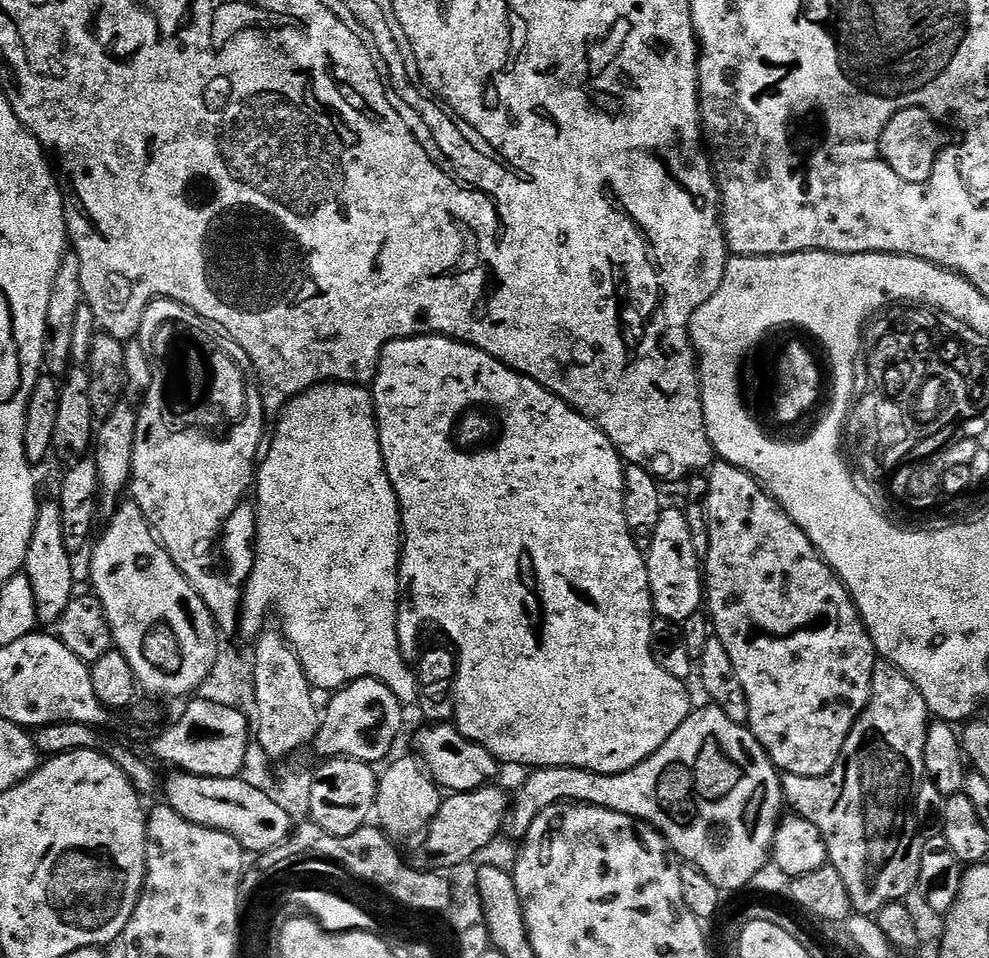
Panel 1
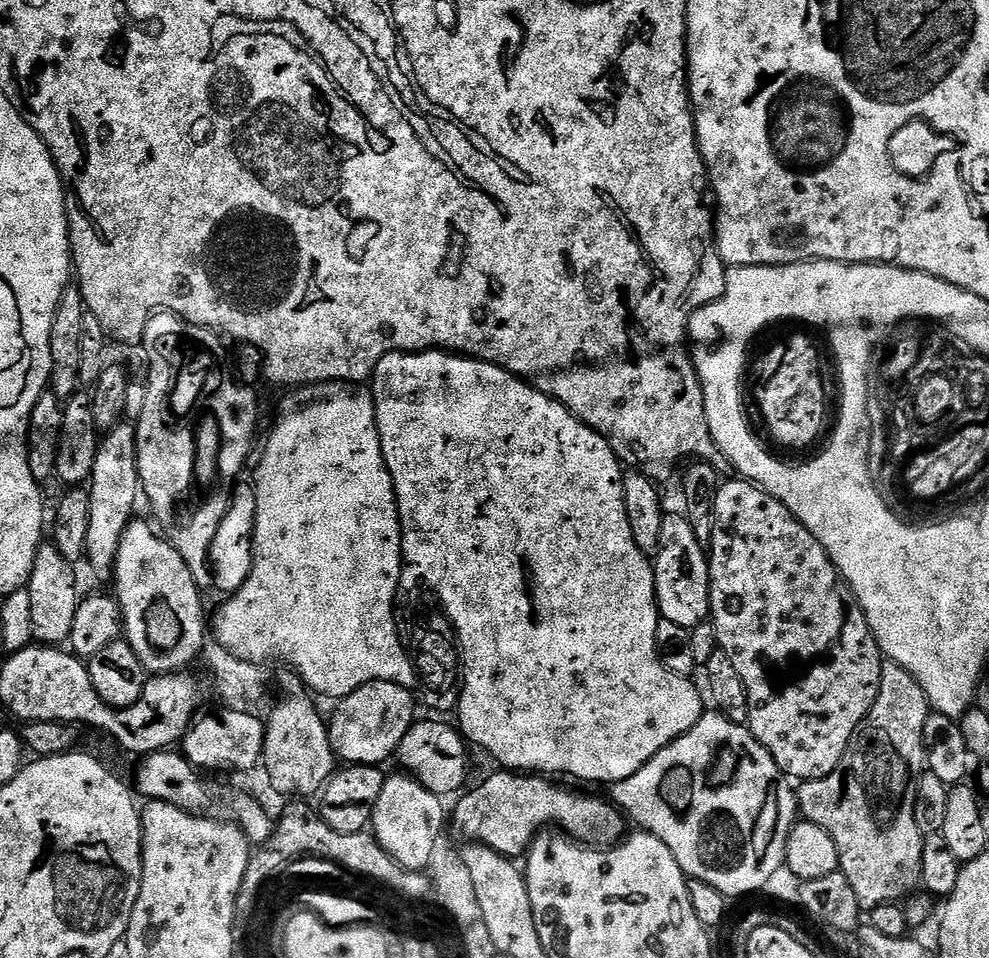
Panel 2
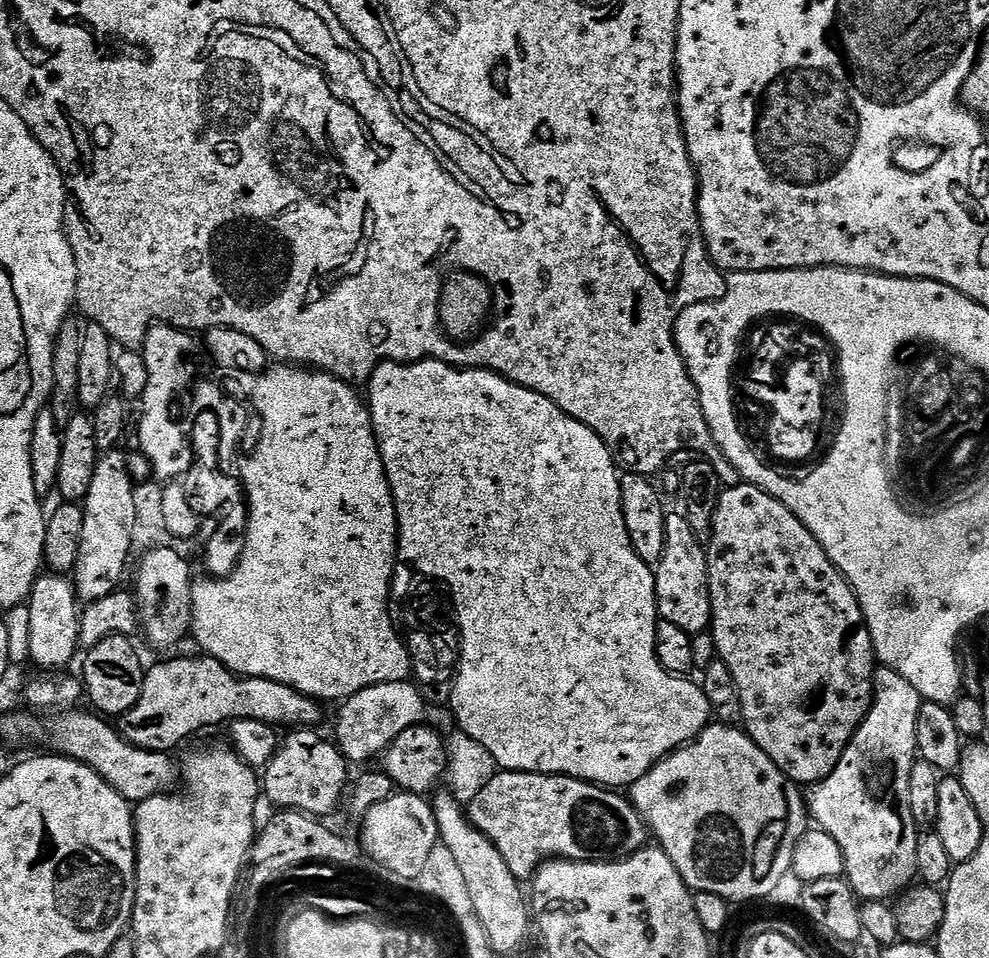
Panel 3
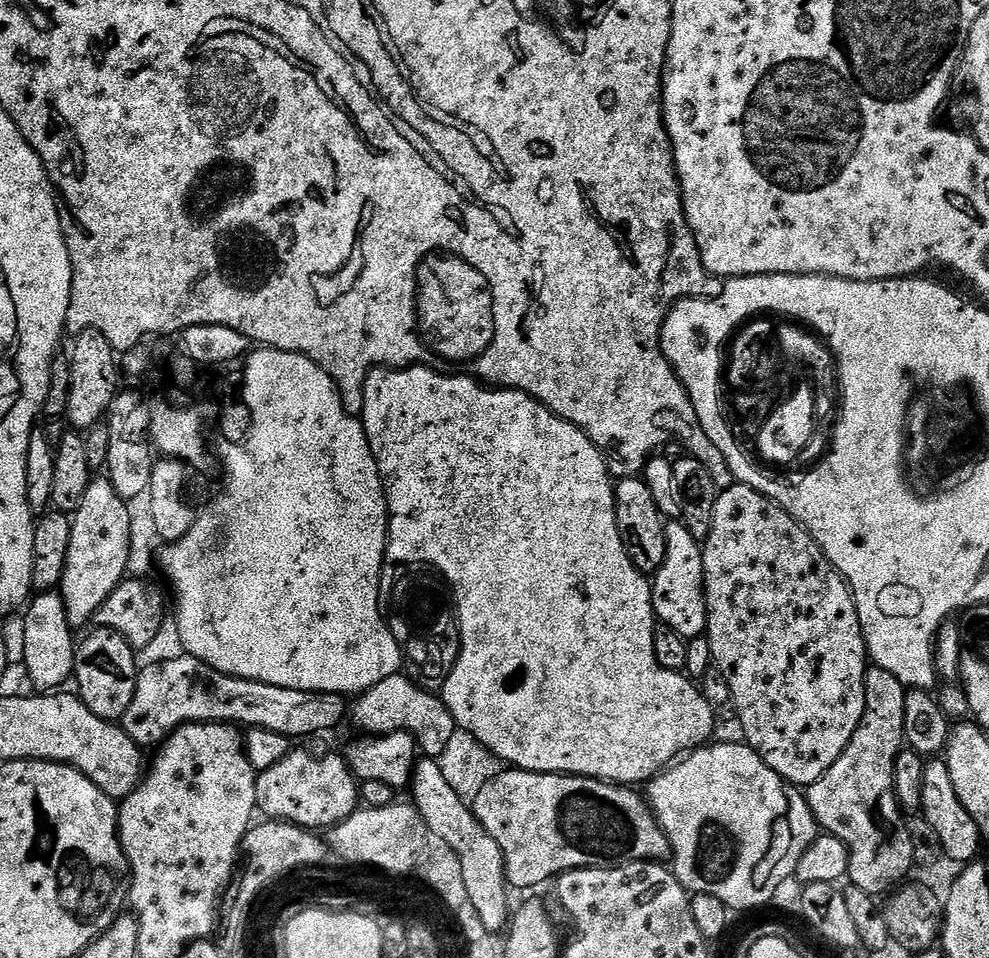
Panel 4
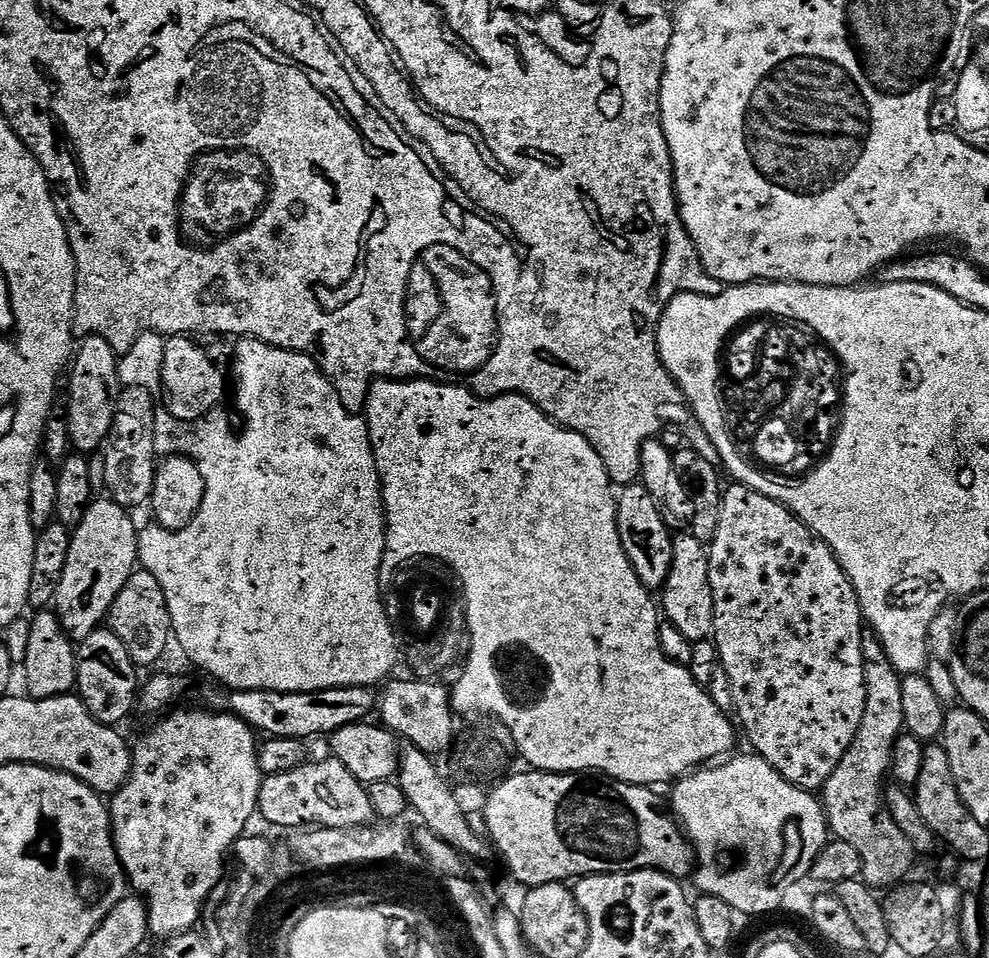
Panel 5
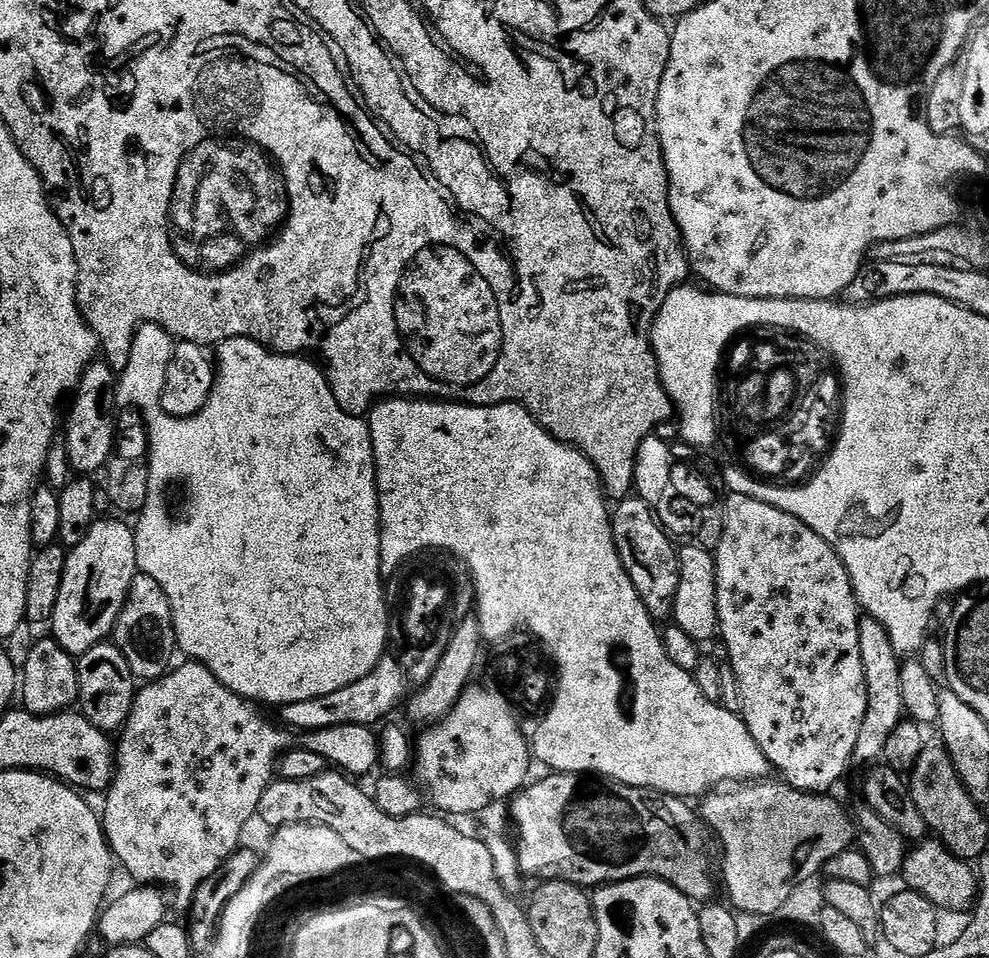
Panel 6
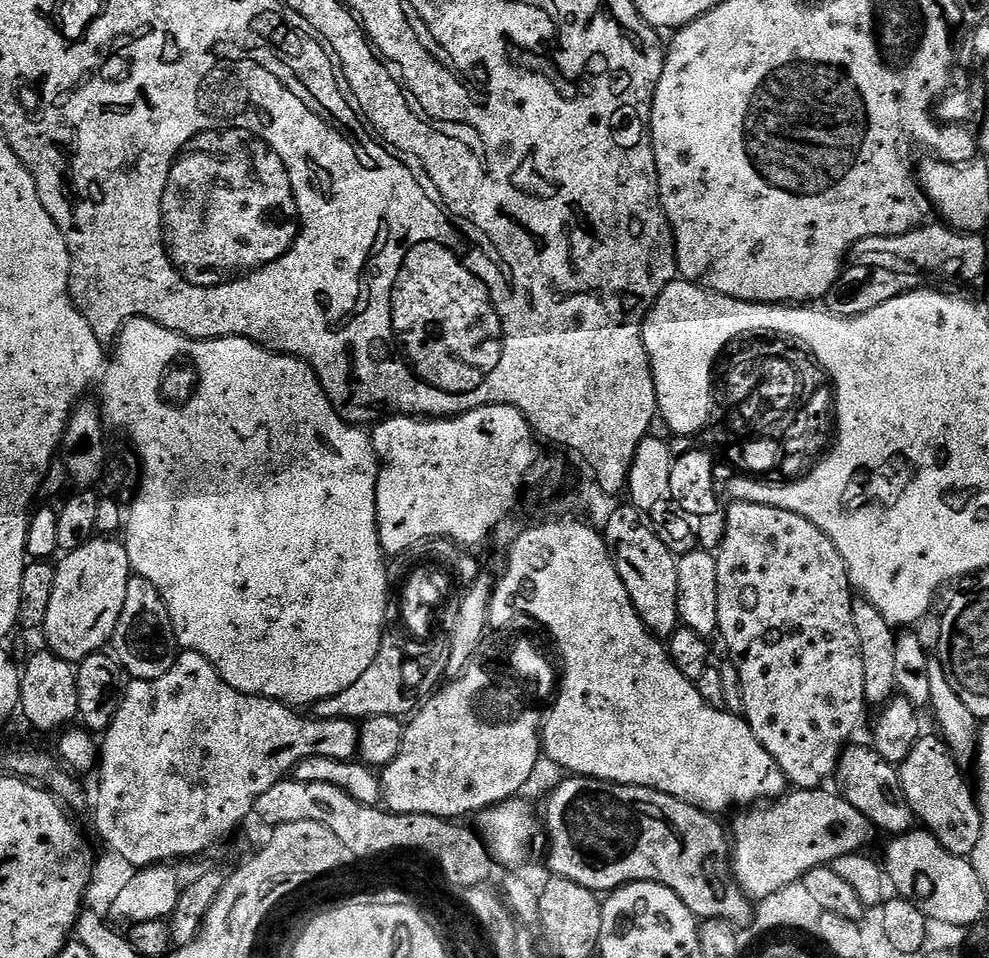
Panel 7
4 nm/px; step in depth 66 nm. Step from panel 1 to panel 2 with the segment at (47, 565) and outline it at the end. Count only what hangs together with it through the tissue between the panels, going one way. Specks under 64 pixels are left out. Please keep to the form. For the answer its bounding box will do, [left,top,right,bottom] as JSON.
[26,542,82,646]

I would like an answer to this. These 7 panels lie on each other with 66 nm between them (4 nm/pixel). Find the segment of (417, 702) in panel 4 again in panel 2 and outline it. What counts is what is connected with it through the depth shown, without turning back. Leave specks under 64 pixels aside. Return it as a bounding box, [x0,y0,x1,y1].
[327,680,414,765]

